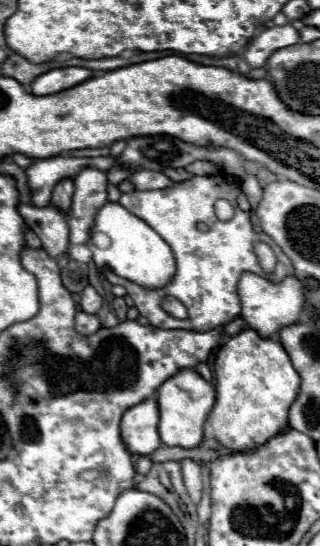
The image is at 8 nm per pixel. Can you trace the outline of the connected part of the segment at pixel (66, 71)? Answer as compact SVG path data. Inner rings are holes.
M64 67L64 69L52 69L44 75L40 75L30 91L34 95L52 95L52 93L60 93L64 89L70 89L78 83L84 83L86 79L90 79L94 75L94 71L84 69L84 67Z

